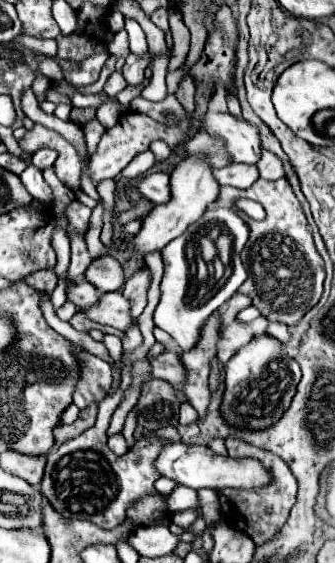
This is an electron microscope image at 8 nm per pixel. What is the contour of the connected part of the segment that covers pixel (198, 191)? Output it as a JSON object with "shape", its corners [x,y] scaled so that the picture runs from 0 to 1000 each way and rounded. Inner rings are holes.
{"shape":[[[597,277],[549,281],[513,306],[513,352],[501,362],[460,366],[430,387],[418,412],[394,423],[394,444],[418,455],[484,444],[507,426],[537,419],[591,384],[615,373],[615,366],[651,352],[651,323],[627,306],[627,291],[615,291]]]}

